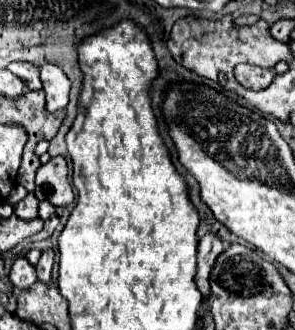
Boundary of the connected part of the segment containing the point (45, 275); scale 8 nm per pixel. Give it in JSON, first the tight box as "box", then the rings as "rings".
{"box":[37,249,53,283],"rings":[[[45,249],[41,251],[41,259],[37,263],[37,279],[43,281],[43,283],[49,283],[51,281],[51,269],[53,269],[53,249]]]}

